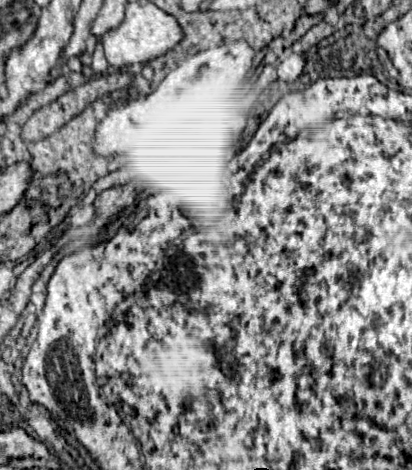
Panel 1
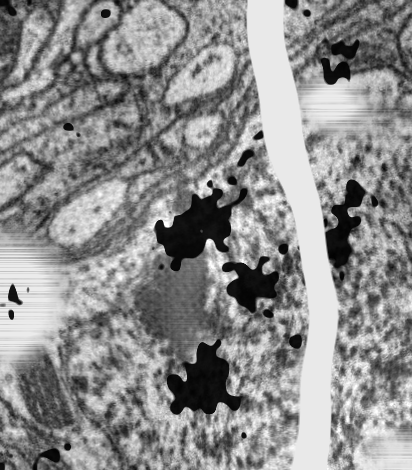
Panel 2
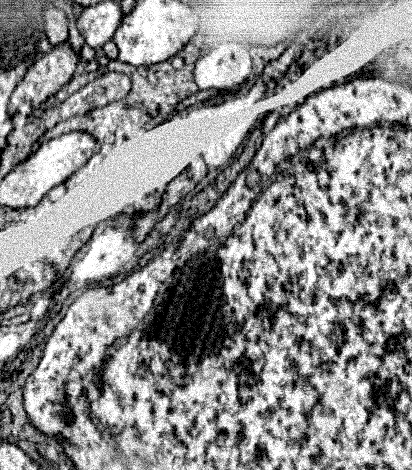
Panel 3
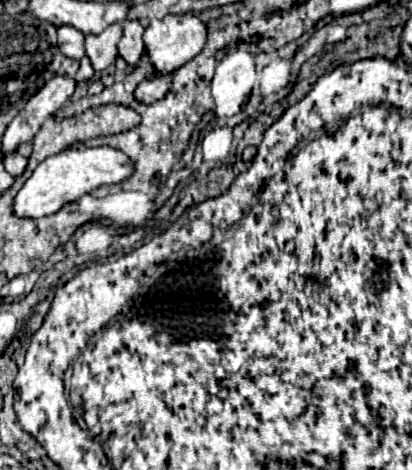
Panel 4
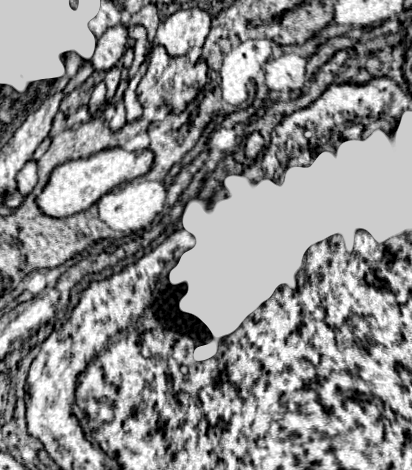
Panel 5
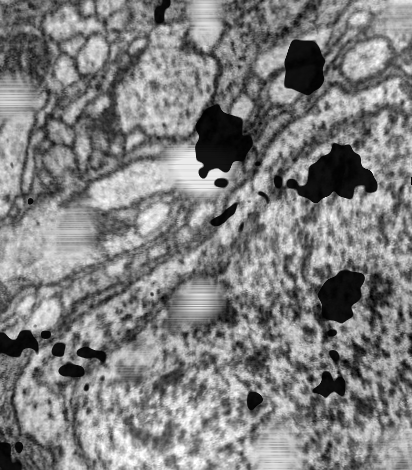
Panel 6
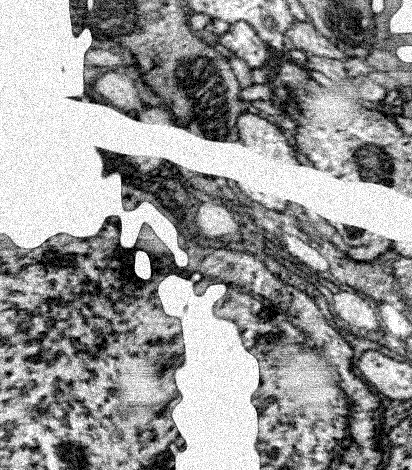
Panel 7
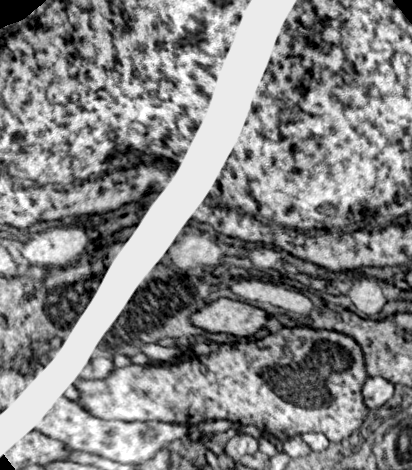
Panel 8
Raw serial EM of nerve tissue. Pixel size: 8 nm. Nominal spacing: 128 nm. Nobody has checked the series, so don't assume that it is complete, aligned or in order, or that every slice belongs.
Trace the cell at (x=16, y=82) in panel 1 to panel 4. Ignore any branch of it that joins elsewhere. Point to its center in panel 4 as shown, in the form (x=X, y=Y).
(x=71, y=42)

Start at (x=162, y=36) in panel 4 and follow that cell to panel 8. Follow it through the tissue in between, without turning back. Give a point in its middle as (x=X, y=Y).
(x=376, y=391)

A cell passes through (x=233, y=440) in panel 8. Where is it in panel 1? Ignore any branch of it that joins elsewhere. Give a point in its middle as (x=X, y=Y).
(x=112, y=14)

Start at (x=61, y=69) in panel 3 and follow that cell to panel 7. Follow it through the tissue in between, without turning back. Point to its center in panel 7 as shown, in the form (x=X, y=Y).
(x=239, y=0)

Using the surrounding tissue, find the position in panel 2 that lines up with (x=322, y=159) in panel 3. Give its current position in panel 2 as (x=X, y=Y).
(x=329, y=150)

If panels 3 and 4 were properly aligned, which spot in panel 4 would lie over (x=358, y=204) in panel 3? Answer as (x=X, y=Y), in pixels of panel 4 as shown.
(x=340, y=191)

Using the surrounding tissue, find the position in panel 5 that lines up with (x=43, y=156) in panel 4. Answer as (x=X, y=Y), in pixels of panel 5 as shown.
(x=45, y=165)

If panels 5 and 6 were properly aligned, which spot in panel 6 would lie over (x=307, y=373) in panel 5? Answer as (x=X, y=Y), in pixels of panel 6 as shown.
(x=309, y=374)

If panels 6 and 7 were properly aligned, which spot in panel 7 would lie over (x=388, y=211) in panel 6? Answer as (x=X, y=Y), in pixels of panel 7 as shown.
(x=263, y=420)

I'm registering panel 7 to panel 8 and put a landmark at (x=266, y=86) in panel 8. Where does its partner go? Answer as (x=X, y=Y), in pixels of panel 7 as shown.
(x=122, y=425)

